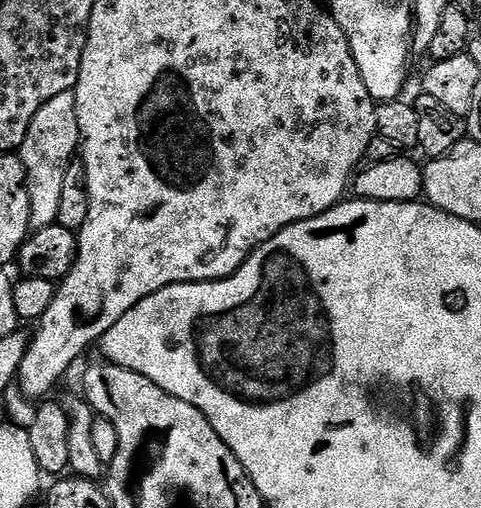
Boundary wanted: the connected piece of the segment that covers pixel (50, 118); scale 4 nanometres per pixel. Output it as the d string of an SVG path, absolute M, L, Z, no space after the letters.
M72 91L50 97L34 117L26 133L26 141L18 148L22 165L28 178L30 193L30 221L33 228L49 227L58 217L58 204L62 198L62 181L66 181L66 169L77 158L80 142L80 126L76 112L76 96Z

